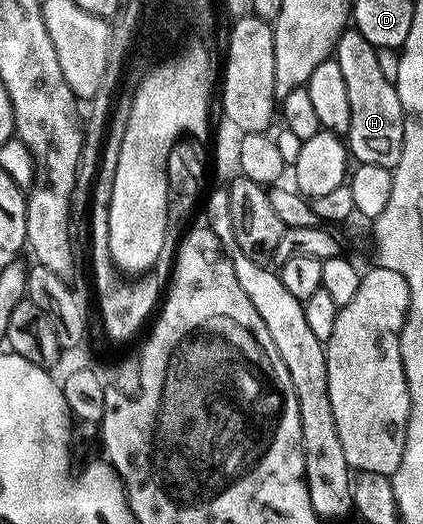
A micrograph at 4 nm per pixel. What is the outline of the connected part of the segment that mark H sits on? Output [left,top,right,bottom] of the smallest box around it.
[335,27,405,170]

